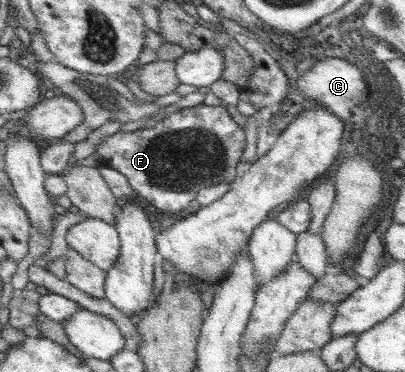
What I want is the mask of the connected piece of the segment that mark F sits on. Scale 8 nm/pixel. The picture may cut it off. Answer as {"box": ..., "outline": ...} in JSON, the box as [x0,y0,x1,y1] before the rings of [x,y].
{"box":[95,103,245,213],"outline":[[[201,103],[171,112],[163,121],[157,123],[153,130],[137,130],[129,133],[120,130],[105,137],[95,147],[95,154],[99,156],[100,164],[104,163],[107,168],[121,172],[131,188],[143,200],[165,213],[187,209],[201,188],[209,188],[213,184],[223,182],[230,183],[237,177],[236,167],[240,163],[245,147],[245,131],[233,121],[225,106],[209,106]]]}

